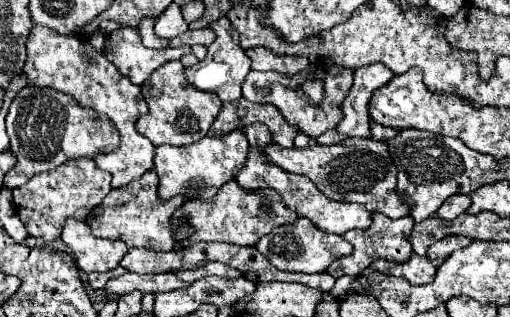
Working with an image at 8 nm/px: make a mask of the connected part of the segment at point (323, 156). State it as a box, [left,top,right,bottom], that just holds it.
[263,137,407,219]

